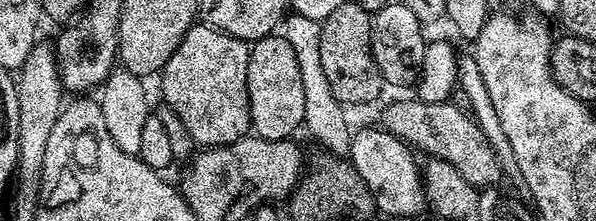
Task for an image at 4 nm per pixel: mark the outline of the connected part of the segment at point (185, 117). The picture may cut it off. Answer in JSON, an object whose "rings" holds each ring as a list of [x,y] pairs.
{"rings":[[[204,22],[194,23],[188,34],[181,39],[175,54],[159,73],[160,99],[179,116],[197,146],[218,148],[250,135],[249,95],[247,94],[247,62],[250,45],[231,34],[211,28]]]}

